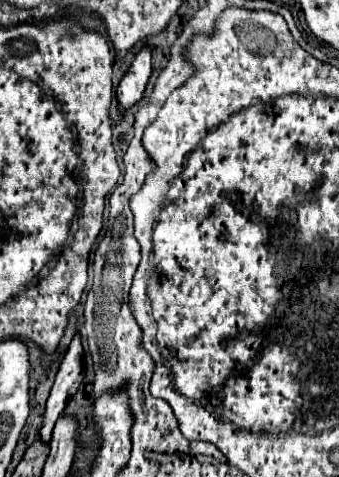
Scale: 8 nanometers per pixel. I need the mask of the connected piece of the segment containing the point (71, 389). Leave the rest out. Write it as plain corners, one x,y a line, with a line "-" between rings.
76,333
62,363
60,363
60,369
56,373
56,379
54,379
54,385
52,385
52,391
50,391
50,397
46,403
44,423
40,429
42,441
50,441
56,419
64,411
68,399
76,393
78,385
82,383
82,379
84,379
84,363
82,361
84,361
82,339
80,339
80,333

